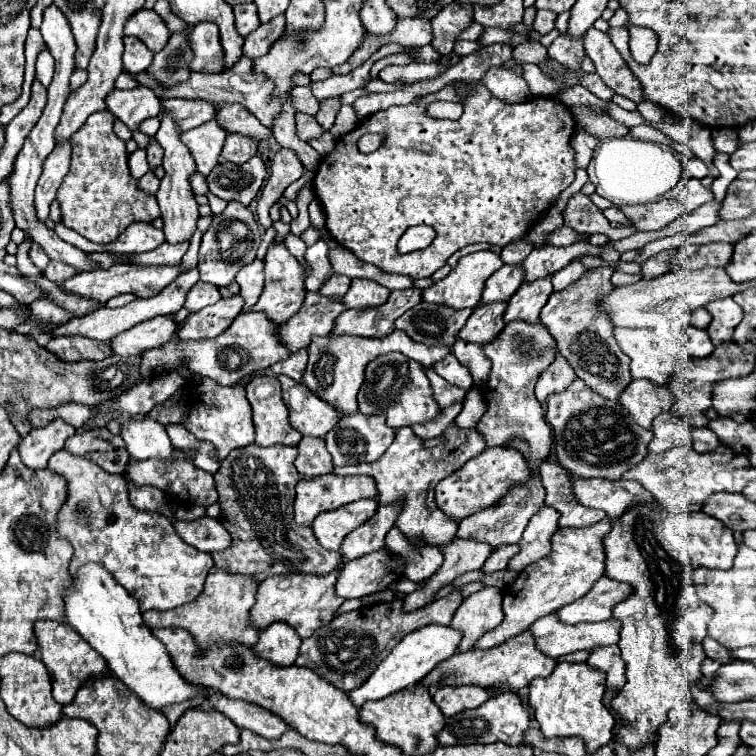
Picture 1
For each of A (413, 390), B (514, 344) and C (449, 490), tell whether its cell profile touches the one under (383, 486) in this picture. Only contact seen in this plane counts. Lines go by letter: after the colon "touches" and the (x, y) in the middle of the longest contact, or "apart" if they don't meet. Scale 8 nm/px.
A: touches (403, 427)
B: touches (482, 435)
C: touches (446, 477)

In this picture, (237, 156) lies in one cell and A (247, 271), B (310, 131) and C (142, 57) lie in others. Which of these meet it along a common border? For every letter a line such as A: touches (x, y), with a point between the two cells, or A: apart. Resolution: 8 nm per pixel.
A: apart
B: apart
C: apart

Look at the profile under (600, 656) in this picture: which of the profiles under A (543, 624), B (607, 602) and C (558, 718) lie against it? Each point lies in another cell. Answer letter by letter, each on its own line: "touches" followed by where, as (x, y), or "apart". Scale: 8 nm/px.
A: touches (603, 645)
B: apart
C: touches (598, 669)

